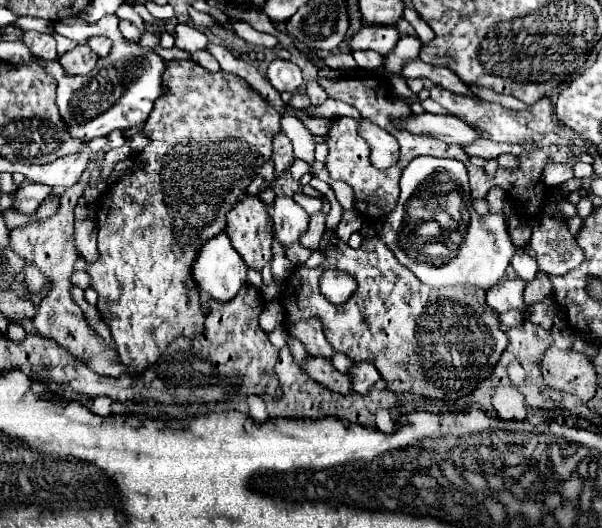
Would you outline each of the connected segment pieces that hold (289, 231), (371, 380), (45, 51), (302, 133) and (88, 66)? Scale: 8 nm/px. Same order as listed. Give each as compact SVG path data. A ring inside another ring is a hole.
M276 196L272 222L274 234L284 246L300 240L300 236L308 230L308 220L310 216L290 196Z
M358 362L350 368L352 380L354 380L354 392L358 394L368 394L370 388L382 378L378 368L372 362Z
M26 32L24 44L36 54L36 58L56 58L56 42L52 34L42 34L42 32Z
M284 114L284 116L286 118L284 118L282 126L284 126L284 134L290 138L290 142L294 146L294 156L312 164L316 144L314 144L310 130L302 122L298 122L296 116L288 116L288 114Z
M78 44L74 50L66 52L64 56L60 56L58 60L62 64L62 68L76 76L76 74L88 74L96 68L96 62L98 62L98 56L92 52L92 48L88 44Z

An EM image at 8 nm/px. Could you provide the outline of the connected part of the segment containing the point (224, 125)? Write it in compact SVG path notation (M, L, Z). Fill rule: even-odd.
M172 60L172 62L166 62L162 80L164 80L164 92L162 92L162 96L156 98L152 114L148 116L144 128L140 130L146 138L150 138L148 146L140 154L136 154L136 158L134 158L136 164L130 168L130 174L118 178L118 182L110 190L102 192L102 196L98 198L96 226L98 226L98 252L100 252L100 256L94 264L86 266L86 272L92 278L90 286L98 292L98 310L102 314L102 320L112 330L114 346L118 350L120 362L124 362L132 372L144 372L148 366L152 366L166 352L170 342L176 340L178 336L184 336L184 338L198 338L200 336L202 324L204 324L204 310L202 310L202 304L200 304L200 288L192 278L192 264L196 262L196 256L198 256L202 244L226 230L228 210L236 204L236 200L246 196L246 188L256 178L256 170L270 158L272 138L282 132L282 126L280 126L282 114L276 108L272 108L240 76L226 74L226 72L212 74L206 68L202 68L200 64L196 64L194 60Z

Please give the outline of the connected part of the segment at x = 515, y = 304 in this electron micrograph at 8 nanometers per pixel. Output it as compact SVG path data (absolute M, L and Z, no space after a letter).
M520 278L492 286L486 294L486 300L496 312L508 312L508 310L524 312L528 308L524 304L524 282Z

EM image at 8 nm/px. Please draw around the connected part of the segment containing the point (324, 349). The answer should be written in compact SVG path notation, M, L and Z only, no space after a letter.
M308 318L308 320L300 320L292 326L288 326L290 334L294 338L298 338L306 350L310 352L310 356L322 356L322 358L332 358L336 354L334 346L328 342L326 334L324 334L324 324L318 318Z

